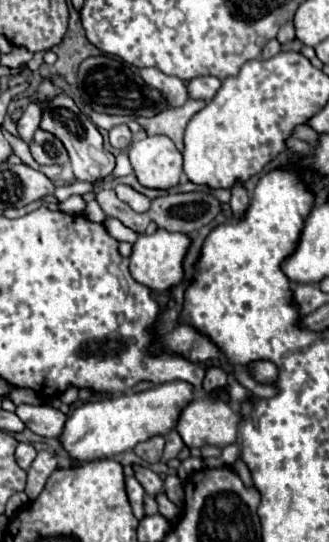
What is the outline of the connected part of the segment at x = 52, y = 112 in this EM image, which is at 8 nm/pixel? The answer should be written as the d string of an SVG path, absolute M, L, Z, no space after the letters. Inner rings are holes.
M57 96L57 98L53 98L53 100L49 100L45 104L41 128L47 130L47 132L51 132L51 134L55 134L63 142L65 150L69 152L71 168L73 168L73 174L75 174L77 180L97 182L97 180L107 178L115 170L115 156L109 150L105 150L101 132L91 122L91 118L85 116L77 108L77 104L69 96Z

